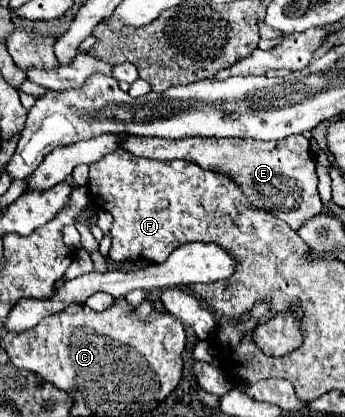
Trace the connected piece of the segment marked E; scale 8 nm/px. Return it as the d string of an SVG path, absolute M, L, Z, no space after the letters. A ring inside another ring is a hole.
M124 133L120 135L120 147L136 157L148 159L184 159L200 165L202 169L218 171L228 175L240 185L242 193L250 203L268 213L280 217L294 231L310 217L322 211L322 201L318 195L318 175L314 155L310 151L308 139L304 135L290 135L280 141L256 141L240 137L192 137L192 139L160 139L160 137L140 137Z

